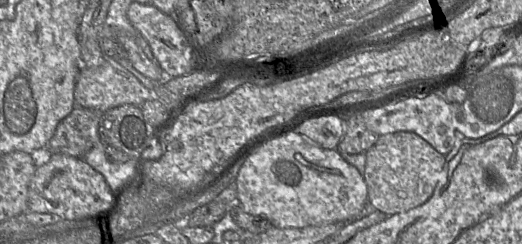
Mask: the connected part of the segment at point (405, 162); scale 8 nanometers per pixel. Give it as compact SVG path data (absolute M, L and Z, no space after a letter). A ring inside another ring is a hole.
M413 132L381 135L365 155L363 177L368 189L369 204L387 216L424 204L432 196L445 165L445 156Z

